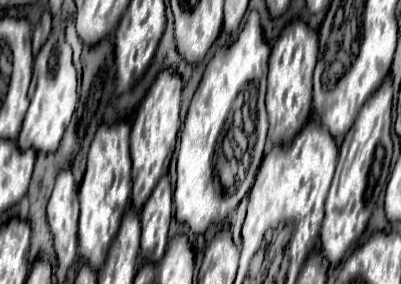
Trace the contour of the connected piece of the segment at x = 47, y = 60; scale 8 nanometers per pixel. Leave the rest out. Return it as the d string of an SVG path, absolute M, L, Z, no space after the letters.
M60 25L50 35L46 45L40 49L38 57L34 59L36 83L30 87L30 109L26 113L26 119L24 119L20 137L18 137L20 151L26 151L26 149L36 149L36 151L44 151L44 153L58 151L62 135L64 135L64 131L76 111L78 79L76 79L76 69L72 65L72 59L60 57L60 53L72 51L70 45L62 39L62 35L64 35L64 27Z

